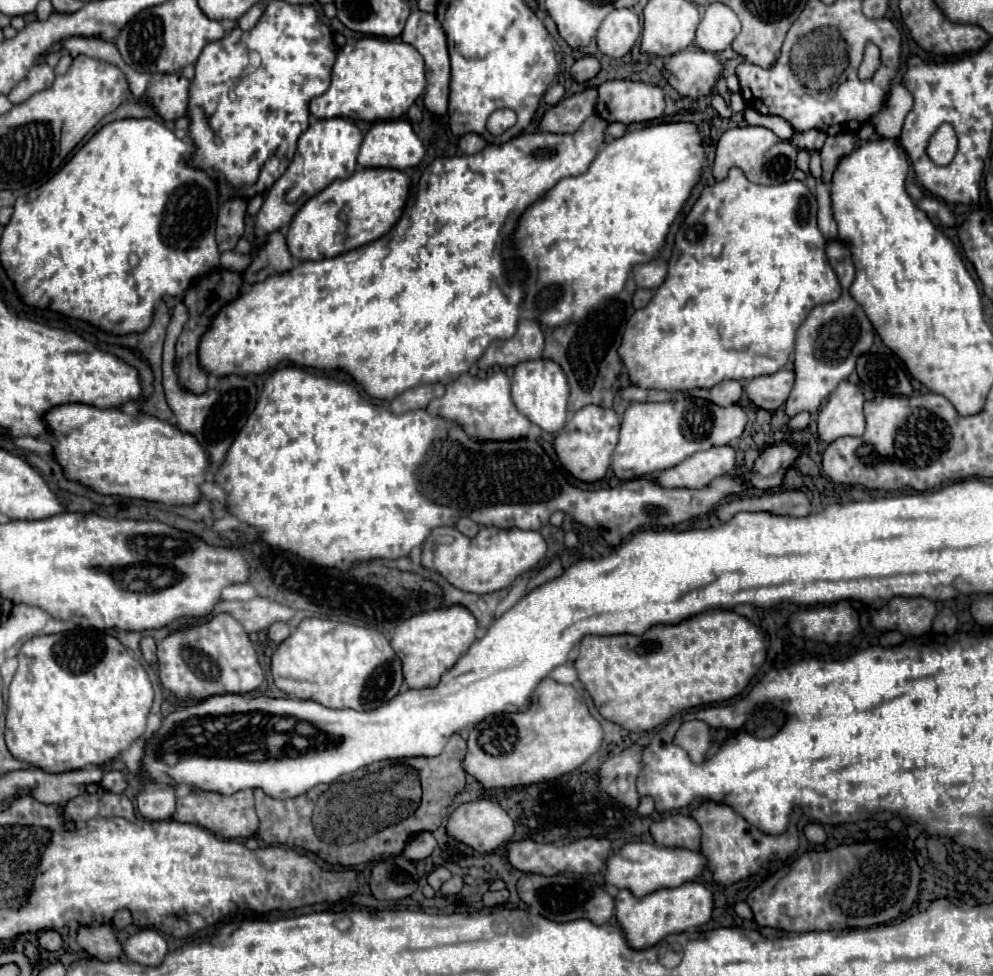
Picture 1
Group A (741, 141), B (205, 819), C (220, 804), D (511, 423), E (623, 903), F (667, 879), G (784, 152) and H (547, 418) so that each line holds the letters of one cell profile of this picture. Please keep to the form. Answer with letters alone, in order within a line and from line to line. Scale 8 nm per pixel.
A G
B C
D
E
F
H

